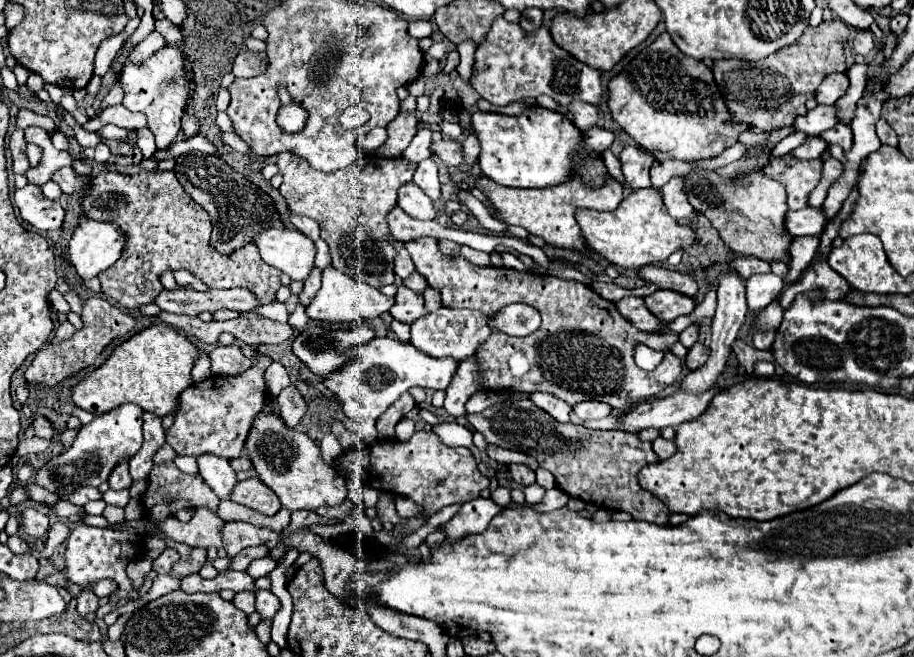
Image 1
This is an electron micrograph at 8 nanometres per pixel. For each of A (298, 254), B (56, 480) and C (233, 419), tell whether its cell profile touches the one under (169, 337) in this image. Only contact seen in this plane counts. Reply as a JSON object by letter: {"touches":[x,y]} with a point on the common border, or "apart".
{"A":"apart","B":{"touches":[120,406]},"C":{"touches":[183,390]}}

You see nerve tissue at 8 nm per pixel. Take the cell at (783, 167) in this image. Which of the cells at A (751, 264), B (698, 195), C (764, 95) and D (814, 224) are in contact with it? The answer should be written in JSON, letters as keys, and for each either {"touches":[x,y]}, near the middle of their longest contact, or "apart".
{"A":"apart","B":{"touches":[780,184]},"C":"apart","D":{"touches":[798,209]}}

